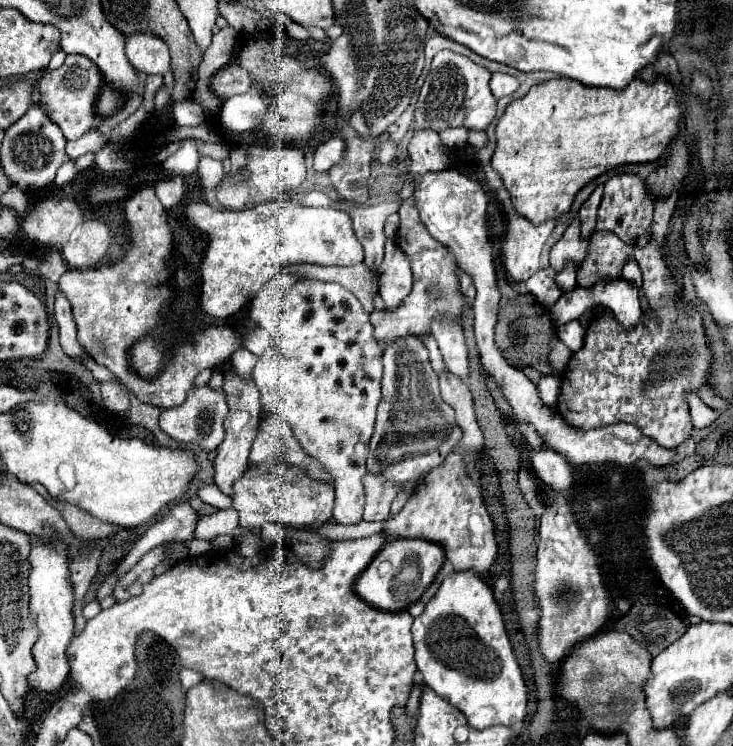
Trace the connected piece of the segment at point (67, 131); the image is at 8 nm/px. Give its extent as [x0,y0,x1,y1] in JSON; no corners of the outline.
[38,55,102,139]

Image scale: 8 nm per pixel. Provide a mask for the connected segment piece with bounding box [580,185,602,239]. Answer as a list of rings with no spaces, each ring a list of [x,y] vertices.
[[[598,185],[594,189],[594,193],[590,195],[590,199],[582,205],[580,209],[580,221],[582,221],[582,239],[590,239],[596,227],[596,213],[600,207],[600,199],[602,199],[602,185]]]

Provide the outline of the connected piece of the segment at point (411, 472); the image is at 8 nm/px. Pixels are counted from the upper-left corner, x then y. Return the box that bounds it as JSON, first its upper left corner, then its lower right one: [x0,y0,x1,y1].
[366,337,462,483]

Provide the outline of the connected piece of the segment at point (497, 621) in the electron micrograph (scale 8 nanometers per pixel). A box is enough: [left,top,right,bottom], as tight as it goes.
[414,571,528,729]

